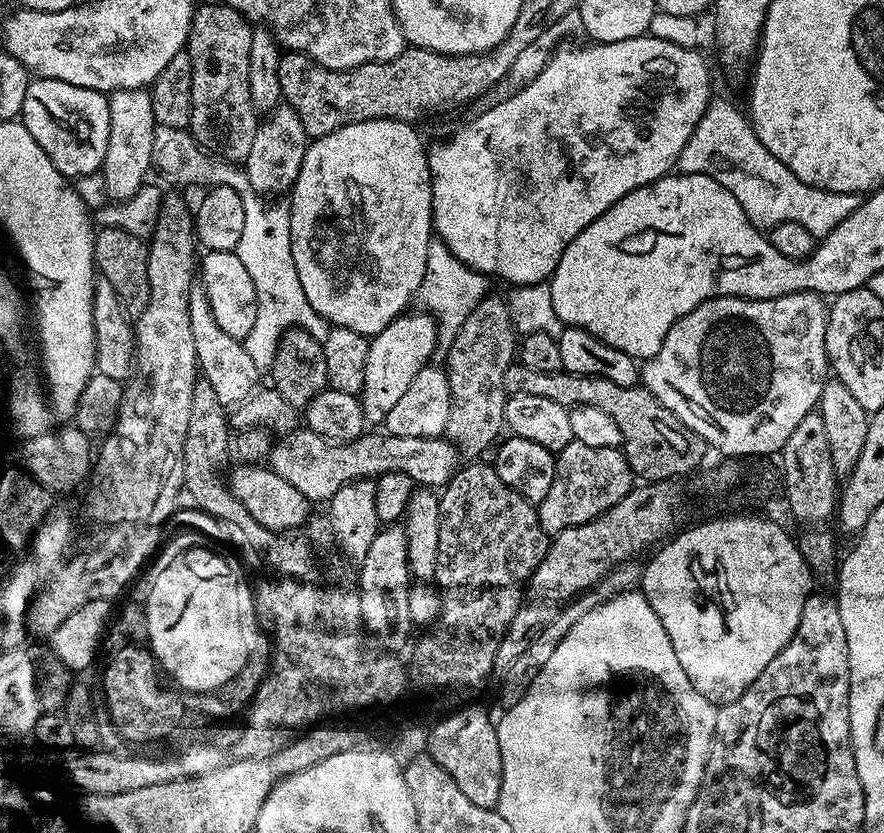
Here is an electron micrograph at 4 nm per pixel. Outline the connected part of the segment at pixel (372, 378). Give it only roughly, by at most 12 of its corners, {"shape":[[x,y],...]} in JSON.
{"shape":[[405,311],[368,341],[358,399],[384,420],[429,367],[436,319]]}

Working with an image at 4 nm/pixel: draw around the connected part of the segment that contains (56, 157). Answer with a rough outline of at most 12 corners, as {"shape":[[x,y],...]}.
{"shape":[[32,78],[20,116],[63,176],[103,169],[105,93]]}

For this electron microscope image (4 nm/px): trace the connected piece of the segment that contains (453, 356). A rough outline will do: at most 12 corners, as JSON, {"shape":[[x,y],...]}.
{"shape":[[485,296],[444,358],[446,436],[465,457],[505,431],[518,333]]}

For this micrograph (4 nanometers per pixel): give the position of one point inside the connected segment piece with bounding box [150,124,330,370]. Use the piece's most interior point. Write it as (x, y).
(281, 305)

